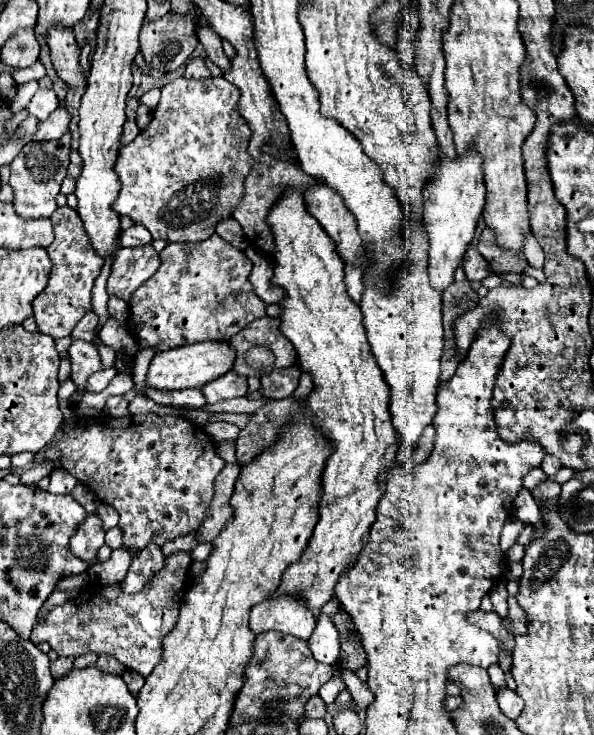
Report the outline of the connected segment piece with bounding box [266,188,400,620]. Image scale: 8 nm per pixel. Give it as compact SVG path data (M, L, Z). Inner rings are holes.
M288 188L286 192L282 192L282 196L280 196L280 198L276 200L276 204L270 208L270 214L268 214L268 218L266 218L266 224L272 228L272 236L274 236L274 276L272 276L272 286L278 286L278 288L284 290L284 298L278 302L278 306L282 308L282 314L280 314L280 332L294 344L294 348L296 348L296 352L298 352L300 366L312 374L314 390L310 392L308 402L306 402L306 404L308 404L308 414L314 416L316 426L318 426L320 432L330 440L330 444L334 446L334 452L332 452L332 456L326 460L326 468L324 468L324 474L322 474L324 494L322 494L322 502L320 502L320 520L318 520L318 524L316 524L316 528L314 528L312 538L308 540L306 550L302 552L302 558L300 558L298 562L294 562L292 566L286 568L286 572L284 572L284 576L282 576L282 582L280 582L280 586L276 588L276 592L272 594L272 598L280 598L280 596L284 596L284 594L296 594L296 596L300 596L300 598L306 602L306 606L312 610L312 614L314 614L316 620L318 620L322 606L324 606L326 602L330 602L332 596L334 596L334 586L336 586L336 582L338 582L340 576L342 576L344 572L348 572L348 570L352 568L352 564L356 562L356 556L360 554L360 550L362 550L362 546L364 546L364 538L368 536L370 526L372 526L374 520L376 520L376 506L378 506L378 502L380 502L380 498L382 498L382 494L384 494L384 484L378 482L378 474L380 474L382 470L388 470L388 468L392 468L392 466L396 464L396 452L398 452L398 448L400 448L400 442L398 442L396 430L394 430L394 426L392 426L392 422L390 422L390 412L388 412L388 384L384 386L384 378L380 376L380 368L376 368L376 362L372 362L372 354L368 352L366 330L364 330L364 326L362 326L362 312L360 312L360 306L358 306L358 304L348 296L348 292L346 292L346 286L344 286L344 266L342 266L340 256L338 256L336 250L334 250L332 238L328 238L326 232L320 228L318 220L308 214L306 204L304 204L304 194L302 194L300 190L294 190L294 188Z

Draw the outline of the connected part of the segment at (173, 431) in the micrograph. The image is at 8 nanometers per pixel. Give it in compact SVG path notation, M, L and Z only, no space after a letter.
M72 404L72 414L76 416L76 422L66 424L64 420L54 438L40 452L34 454L34 464L38 466L50 460L54 470L70 472L78 482L88 486L98 496L100 502L114 506L120 514L118 528L122 530L122 546L128 548L132 558L138 556L138 552L144 550L150 542L162 546L178 536L194 532L200 526L214 496L214 478L226 464L214 452L214 442L200 426L194 426L182 416L128 414L124 418L112 418L102 414L96 418L84 418L76 410L78 404Z

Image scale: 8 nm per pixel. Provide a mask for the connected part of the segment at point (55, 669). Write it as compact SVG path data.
M72 656L54 660L54 662L50 664L50 668L52 668L52 676L64 676L64 674L68 674L68 672L74 668L74 666L72 666L72 662L74 662L74 658L72 658Z

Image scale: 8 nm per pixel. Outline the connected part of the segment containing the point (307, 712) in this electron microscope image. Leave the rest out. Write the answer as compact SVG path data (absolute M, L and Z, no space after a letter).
M312 696L308 700L308 704L304 706L304 716L308 716L308 718L324 718L324 714L326 714L326 706L324 706L322 698Z

